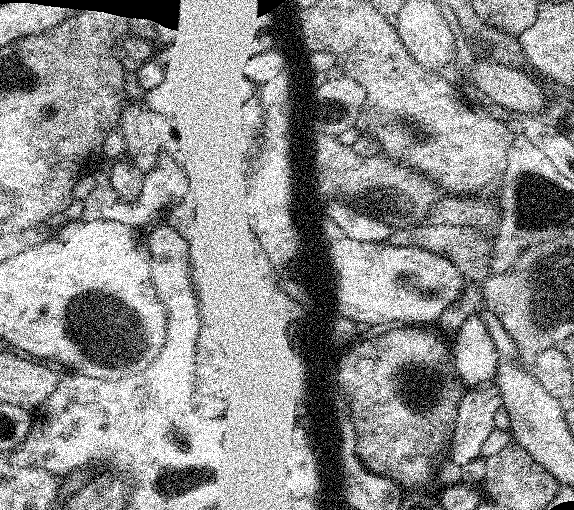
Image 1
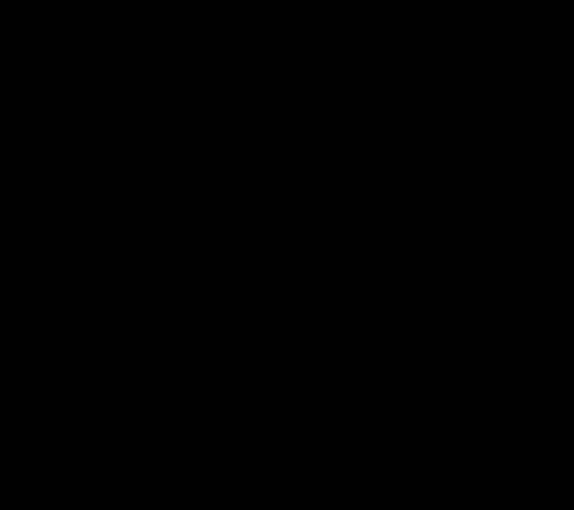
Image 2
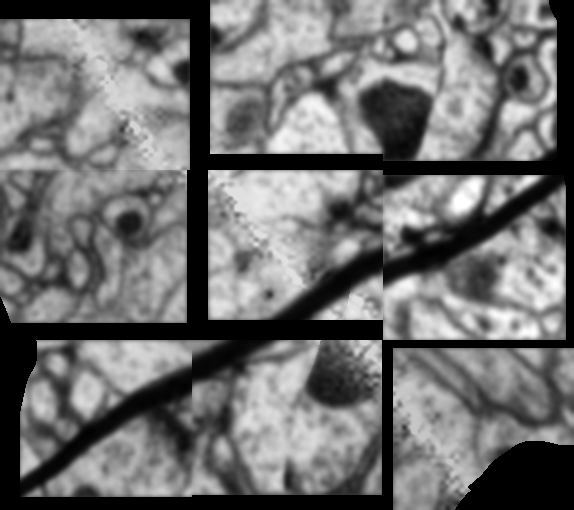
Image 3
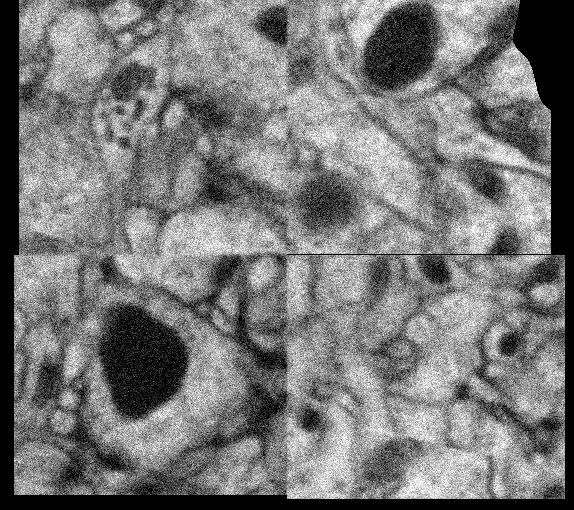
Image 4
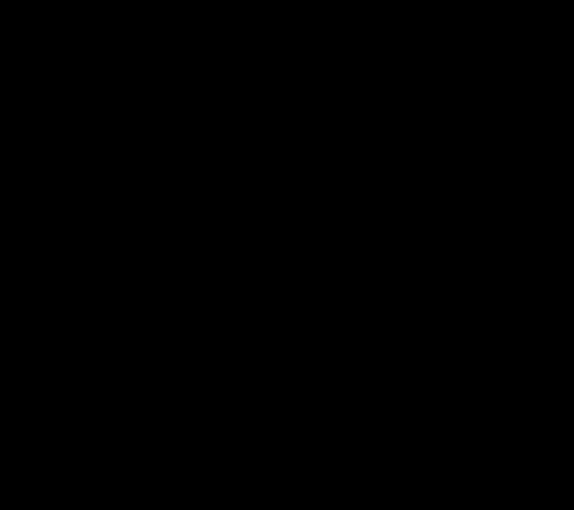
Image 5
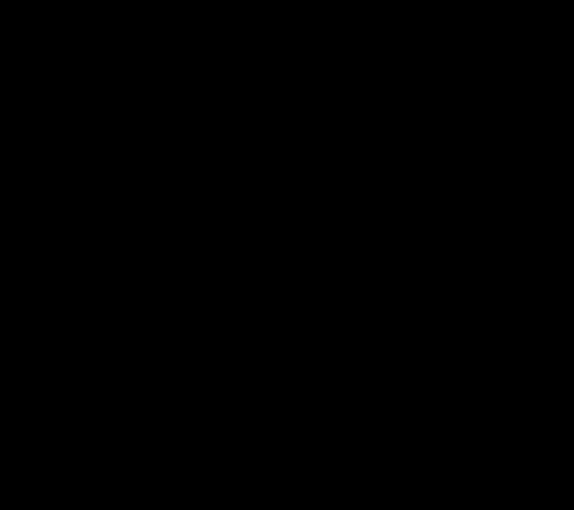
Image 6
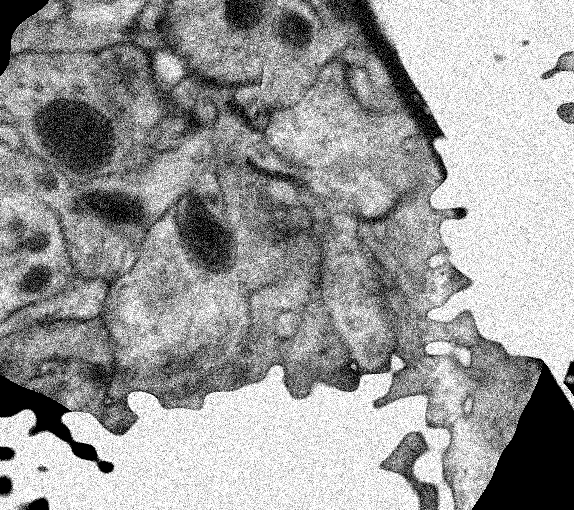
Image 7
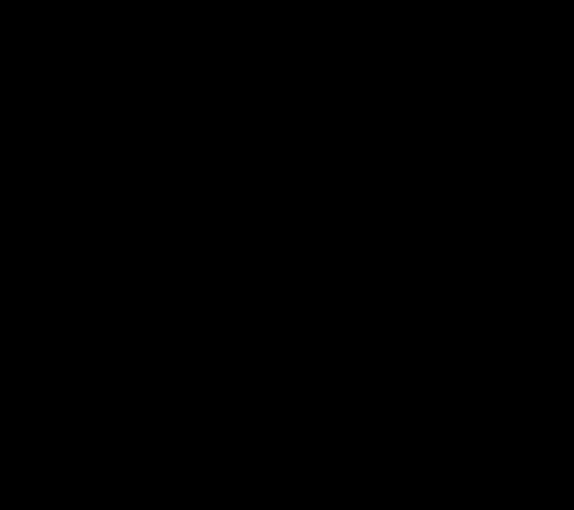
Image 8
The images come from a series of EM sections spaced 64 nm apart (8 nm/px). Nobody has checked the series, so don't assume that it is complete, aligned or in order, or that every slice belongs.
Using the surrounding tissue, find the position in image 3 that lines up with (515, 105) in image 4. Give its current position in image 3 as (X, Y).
(438, 502)

